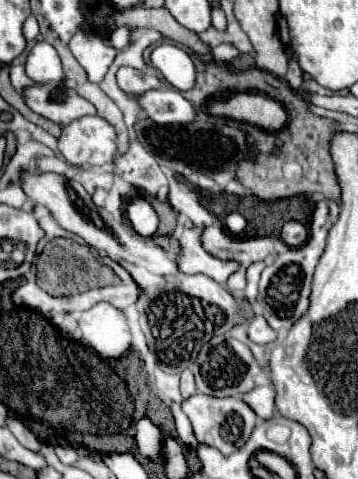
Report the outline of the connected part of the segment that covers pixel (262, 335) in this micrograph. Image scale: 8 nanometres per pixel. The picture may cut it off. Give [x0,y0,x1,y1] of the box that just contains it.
[247,315,277,345]

